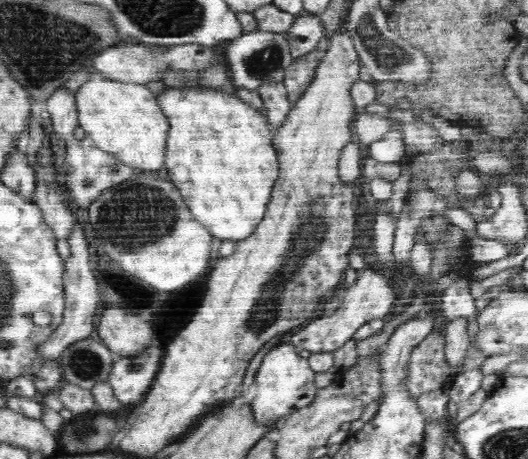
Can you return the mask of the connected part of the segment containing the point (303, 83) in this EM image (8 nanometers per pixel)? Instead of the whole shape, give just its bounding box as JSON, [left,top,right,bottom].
[284,47,319,105]

